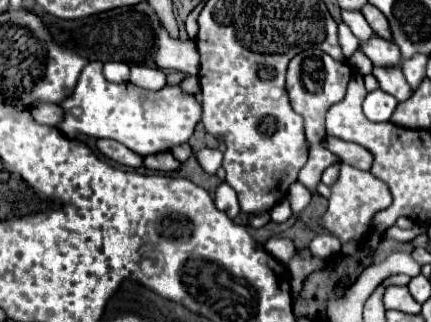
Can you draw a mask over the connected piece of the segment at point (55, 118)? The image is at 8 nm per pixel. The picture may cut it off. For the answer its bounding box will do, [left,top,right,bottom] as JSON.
[30,103,64,125]

